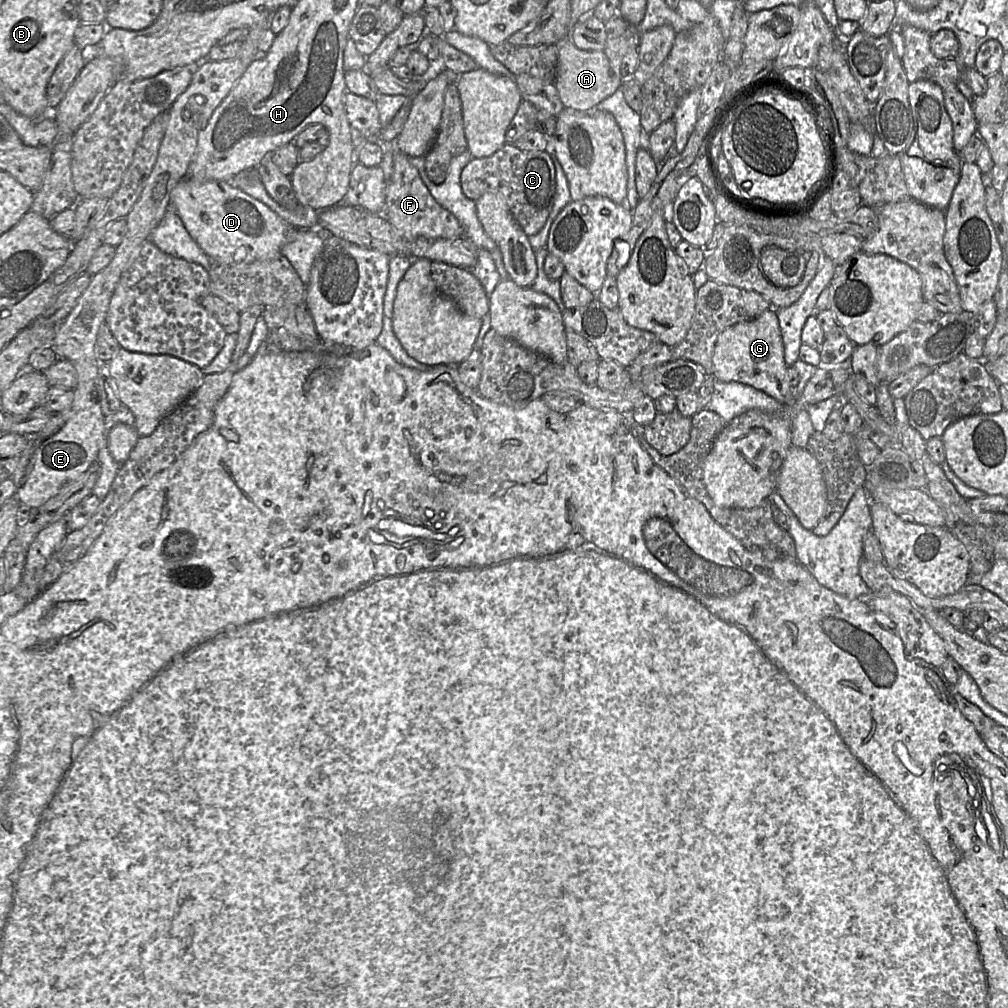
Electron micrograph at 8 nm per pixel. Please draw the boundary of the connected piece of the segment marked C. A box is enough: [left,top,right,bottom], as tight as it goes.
[460,143,556,237]

